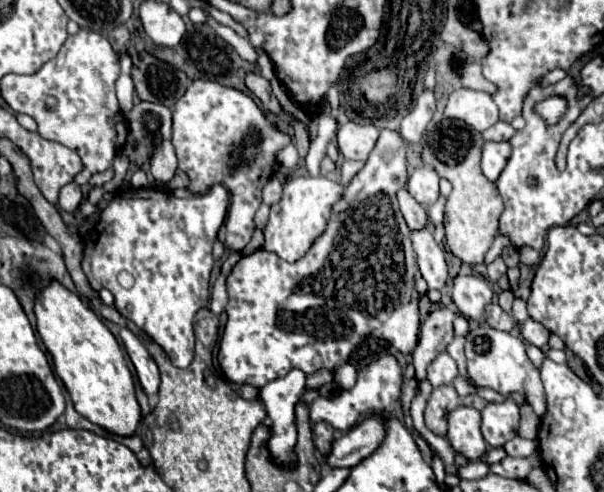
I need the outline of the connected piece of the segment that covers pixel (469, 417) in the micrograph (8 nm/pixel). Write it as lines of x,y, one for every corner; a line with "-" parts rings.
457,407
449,415
449,443
469,461
479,461
487,453
487,443
481,435
481,413
475,407

